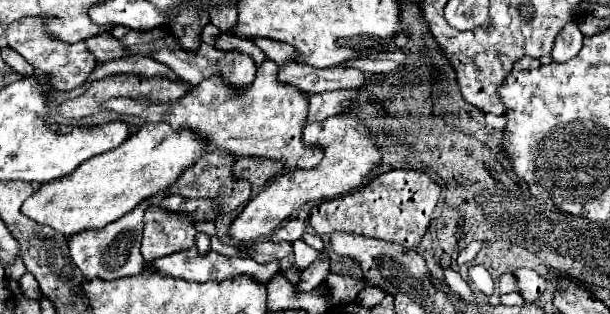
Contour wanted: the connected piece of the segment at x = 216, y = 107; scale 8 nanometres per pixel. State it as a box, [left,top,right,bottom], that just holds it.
[107,59,323,169]

